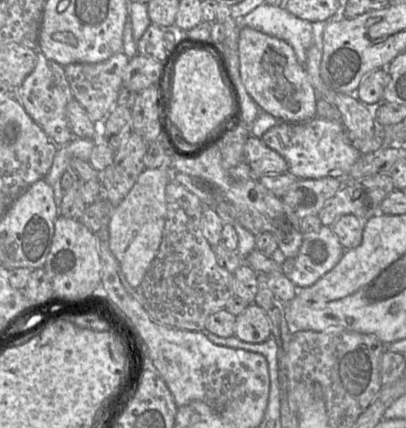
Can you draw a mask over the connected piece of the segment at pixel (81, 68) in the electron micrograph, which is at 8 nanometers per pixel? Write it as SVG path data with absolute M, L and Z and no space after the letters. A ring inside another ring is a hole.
M119 52L98 63L71 63L64 66L73 98L81 104L96 125L104 122L117 105L129 59L123 52Z

